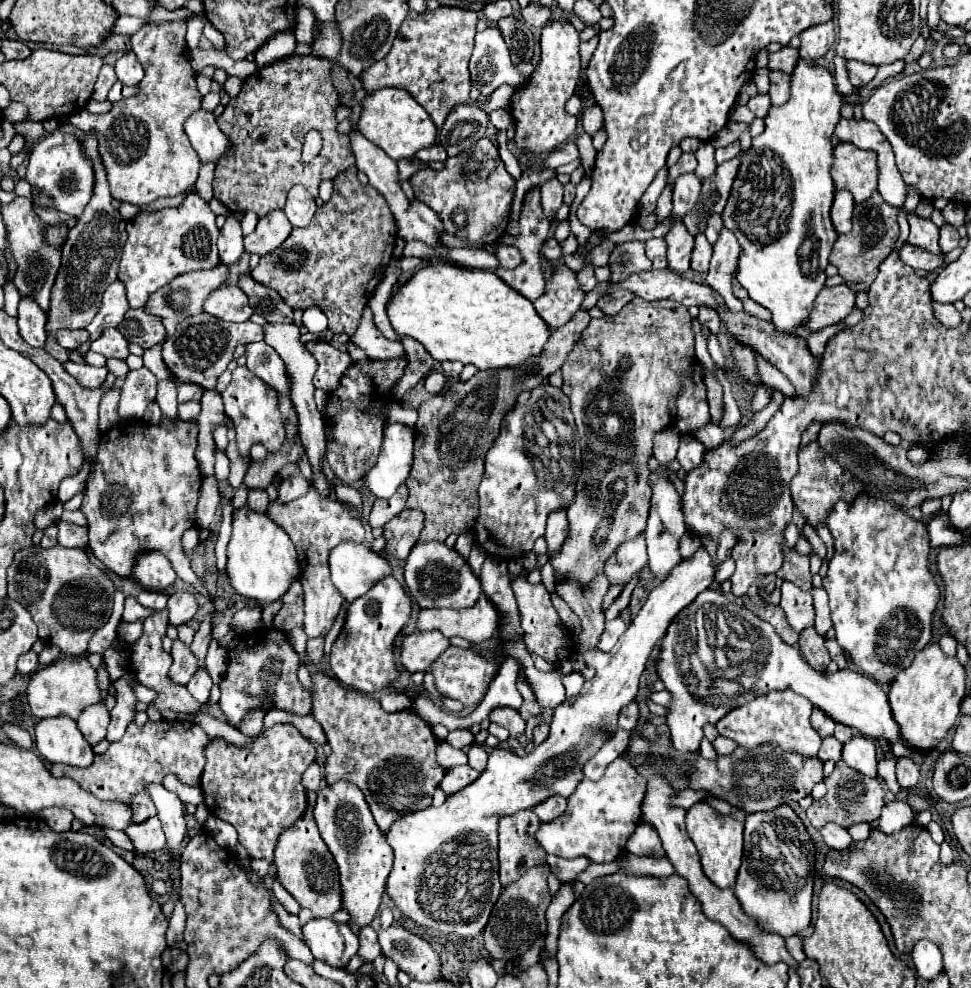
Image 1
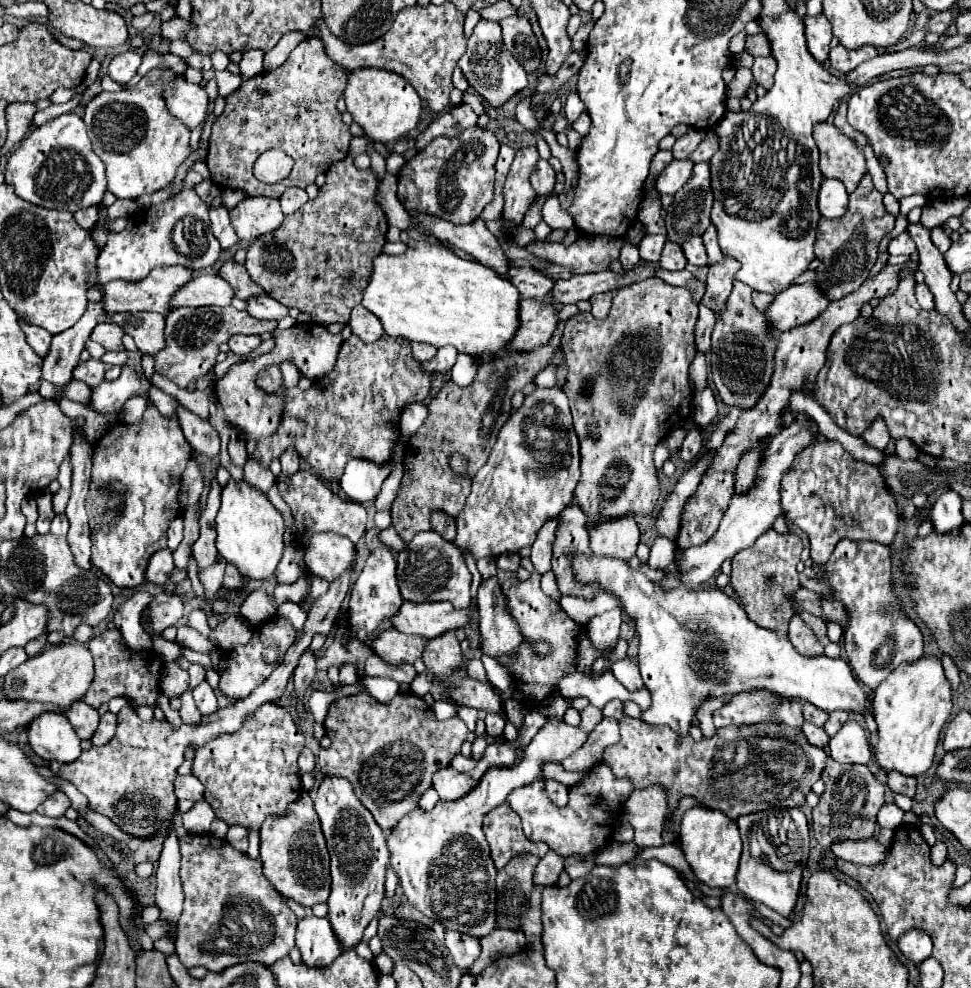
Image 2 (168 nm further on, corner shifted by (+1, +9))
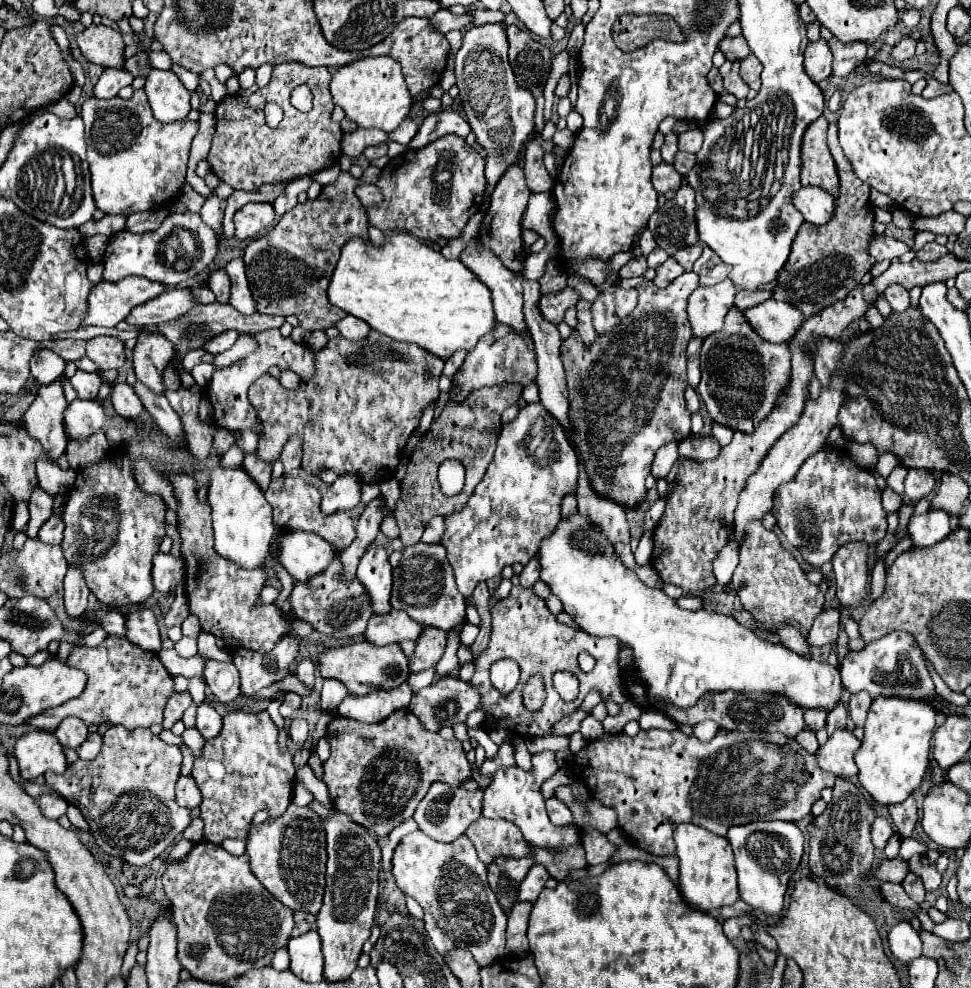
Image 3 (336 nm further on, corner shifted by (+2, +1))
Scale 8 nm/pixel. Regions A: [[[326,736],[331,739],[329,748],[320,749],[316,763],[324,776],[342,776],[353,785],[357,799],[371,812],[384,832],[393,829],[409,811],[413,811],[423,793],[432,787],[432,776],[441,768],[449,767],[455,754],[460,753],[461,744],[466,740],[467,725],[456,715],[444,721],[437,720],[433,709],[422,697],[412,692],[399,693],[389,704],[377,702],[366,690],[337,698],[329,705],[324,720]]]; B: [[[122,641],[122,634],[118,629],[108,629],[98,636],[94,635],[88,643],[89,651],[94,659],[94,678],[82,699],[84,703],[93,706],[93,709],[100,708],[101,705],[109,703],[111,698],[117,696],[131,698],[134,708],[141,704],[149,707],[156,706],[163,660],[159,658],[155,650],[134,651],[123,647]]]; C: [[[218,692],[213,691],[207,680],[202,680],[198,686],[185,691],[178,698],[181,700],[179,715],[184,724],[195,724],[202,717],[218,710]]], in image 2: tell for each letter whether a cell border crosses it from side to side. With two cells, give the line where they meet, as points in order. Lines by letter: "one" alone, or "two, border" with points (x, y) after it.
A: one
B: one
C: two, border (191, 690), (194, 704), (202, 716)

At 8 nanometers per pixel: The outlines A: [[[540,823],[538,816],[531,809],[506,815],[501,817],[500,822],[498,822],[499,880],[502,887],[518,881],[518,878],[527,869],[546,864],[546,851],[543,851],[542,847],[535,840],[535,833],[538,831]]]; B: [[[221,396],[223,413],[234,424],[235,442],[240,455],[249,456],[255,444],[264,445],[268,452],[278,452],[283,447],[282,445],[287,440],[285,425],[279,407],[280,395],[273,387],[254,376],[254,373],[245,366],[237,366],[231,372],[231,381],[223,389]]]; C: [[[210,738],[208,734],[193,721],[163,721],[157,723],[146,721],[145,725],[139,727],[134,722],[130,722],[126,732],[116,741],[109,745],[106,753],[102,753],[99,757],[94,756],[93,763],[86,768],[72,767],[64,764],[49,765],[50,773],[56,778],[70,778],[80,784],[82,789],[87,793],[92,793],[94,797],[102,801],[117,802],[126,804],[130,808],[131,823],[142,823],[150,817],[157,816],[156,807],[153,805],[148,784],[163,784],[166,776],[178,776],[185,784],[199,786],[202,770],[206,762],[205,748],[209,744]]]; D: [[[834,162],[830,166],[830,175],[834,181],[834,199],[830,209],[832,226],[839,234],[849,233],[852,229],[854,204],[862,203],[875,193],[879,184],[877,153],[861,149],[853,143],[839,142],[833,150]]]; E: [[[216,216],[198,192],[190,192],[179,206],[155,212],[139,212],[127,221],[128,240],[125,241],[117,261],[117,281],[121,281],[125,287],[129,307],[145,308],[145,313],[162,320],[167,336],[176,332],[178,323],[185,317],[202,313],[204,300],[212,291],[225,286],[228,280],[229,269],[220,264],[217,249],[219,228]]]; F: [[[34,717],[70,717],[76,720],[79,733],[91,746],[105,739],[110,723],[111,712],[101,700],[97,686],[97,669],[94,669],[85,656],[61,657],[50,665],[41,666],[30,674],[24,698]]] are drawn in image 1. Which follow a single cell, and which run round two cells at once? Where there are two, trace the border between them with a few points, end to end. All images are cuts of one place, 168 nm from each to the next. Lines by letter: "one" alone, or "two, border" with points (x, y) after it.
A: one
B: one
C: one
D: two, border (835, 190), (845, 189), (850, 193), (855, 203)
E: two, border (219, 264), (208, 269), (178, 274), (168, 284), (158, 288), (143, 307)
F: two, border (101, 701), (86, 706), (79, 713), (76, 720)

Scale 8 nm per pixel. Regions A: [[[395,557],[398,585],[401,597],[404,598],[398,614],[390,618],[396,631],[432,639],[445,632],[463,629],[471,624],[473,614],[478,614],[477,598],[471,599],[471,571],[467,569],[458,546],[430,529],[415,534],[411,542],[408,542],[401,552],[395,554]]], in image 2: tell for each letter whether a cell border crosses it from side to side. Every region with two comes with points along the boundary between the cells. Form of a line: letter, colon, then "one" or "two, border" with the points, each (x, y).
A: two, border (472, 599), (469, 605), (461, 608), (455, 607), (448, 600), (404, 601)

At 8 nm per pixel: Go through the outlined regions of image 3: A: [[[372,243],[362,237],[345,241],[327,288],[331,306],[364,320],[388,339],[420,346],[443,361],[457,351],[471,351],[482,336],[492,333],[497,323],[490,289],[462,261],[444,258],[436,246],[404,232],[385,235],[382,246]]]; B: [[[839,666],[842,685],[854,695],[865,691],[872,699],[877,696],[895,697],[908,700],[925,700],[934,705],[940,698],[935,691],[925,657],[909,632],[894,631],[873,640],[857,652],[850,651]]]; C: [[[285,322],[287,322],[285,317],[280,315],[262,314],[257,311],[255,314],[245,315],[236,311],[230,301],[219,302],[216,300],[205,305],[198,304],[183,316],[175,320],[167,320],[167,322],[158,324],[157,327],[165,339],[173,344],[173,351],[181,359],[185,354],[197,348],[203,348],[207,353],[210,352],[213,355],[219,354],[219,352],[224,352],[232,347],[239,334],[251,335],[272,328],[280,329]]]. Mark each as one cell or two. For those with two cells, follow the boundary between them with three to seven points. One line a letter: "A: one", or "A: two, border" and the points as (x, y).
A: one
B: one
C: two, border (239, 333), (234, 330), (221, 331), (203, 347)

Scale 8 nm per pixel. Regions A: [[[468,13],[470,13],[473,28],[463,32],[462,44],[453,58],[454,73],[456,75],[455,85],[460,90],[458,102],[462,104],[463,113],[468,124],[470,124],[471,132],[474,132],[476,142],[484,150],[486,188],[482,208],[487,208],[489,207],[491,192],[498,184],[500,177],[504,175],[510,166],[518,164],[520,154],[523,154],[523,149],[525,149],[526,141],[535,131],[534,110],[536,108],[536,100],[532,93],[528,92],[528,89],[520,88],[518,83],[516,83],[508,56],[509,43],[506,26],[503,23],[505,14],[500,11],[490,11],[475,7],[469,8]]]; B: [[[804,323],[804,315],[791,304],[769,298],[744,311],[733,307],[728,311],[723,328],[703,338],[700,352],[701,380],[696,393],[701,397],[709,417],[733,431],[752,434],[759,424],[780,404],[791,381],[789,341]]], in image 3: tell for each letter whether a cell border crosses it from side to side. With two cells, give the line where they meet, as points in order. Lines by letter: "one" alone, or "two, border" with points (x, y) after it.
A: two, border (502, 23), (499, 21), (485, 22), (473, 27)
B: two, border (743, 311), (745, 319), (762, 338), (771, 343), (784, 341), (788, 343)

